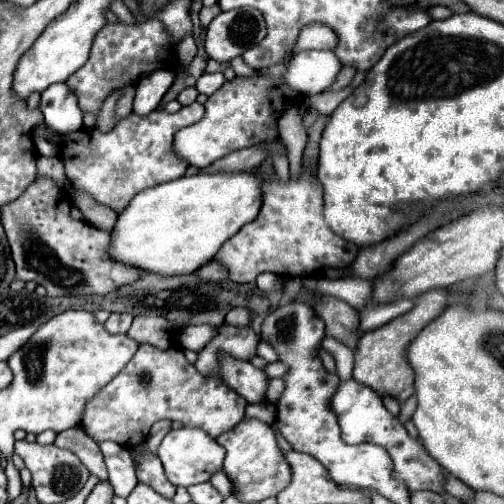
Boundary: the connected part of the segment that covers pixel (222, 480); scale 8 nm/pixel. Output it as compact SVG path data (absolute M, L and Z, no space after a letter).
M219 470L216 474L213 474L210 482L222 494L223 497L227 497L232 494L232 483L223 470Z

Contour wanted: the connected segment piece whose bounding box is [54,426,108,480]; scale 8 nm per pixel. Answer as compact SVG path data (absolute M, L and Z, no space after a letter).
M74 426L74 428L68 428L68 430L60 432L56 436L54 444L60 446L60 448L66 448L70 452L74 452L82 464L86 464L86 468L90 470L90 474L98 476L100 480L108 478L106 464L102 460L99 445L92 438L86 436L86 432L80 426Z

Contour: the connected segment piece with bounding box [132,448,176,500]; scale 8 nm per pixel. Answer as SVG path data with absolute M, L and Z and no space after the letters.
M136 448L132 454L138 460L138 468L136 468L138 482L148 484L160 496L164 496L164 498L170 500L176 494L176 486L168 482L166 474L164 474L164 468L160 464L160 458L158 456L152 456L152 454L142 454L140 456L140 448Z

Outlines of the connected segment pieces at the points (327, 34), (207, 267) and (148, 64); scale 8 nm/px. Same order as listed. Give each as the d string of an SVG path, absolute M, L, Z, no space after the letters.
M310 24L300 32L294 54L300 50L332 50L334 46L336 46L336 34L330 28L322 24Z
M208 262L202 268L198 268L196 272L202 280L212 280L212 282L222 282L228 278L228 272L224 270L224 266L220 266L218 262Z
M148 18L134 26L116 22L116 24L106 24L96 34L88 62L80 70L76 70L66 80L66 84L68 84L68 88L72 88L72 94L78 96L78 104L80 104L82 112L84 114L90 112L90 114L98 116L104 100L112 92L122 90L124 86L132 84L134 80L140 80L156 70L186 70L186 68L180 68L180 64L176 60L172 36L164 28L164 24L160 24L160 20L156 20L156 18Z

